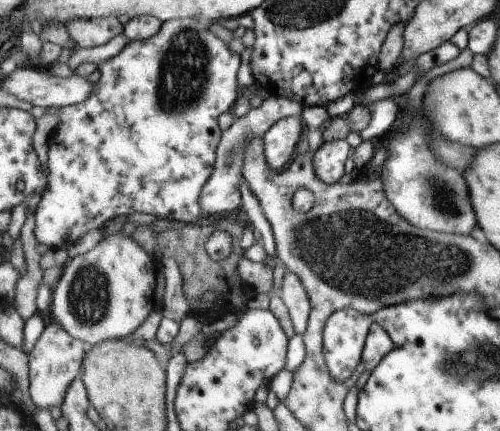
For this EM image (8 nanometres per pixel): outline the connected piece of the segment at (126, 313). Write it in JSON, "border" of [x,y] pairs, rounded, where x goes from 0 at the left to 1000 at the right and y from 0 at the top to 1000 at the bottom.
{"border":[[[234,538],[232,545],[208,550],[184,580],[168,592],[156,592],[138,601],[126,624],[126,638],[116,664],[104,675],[102,705],[98,715],[98,733],[106,735],[110,747],[120,749],[140,777],[180,798],[208,796],[208,791],[258,787],[264,773],[288,749],[288,742],[304,724],[322,724],[332,712],[332,638],[326,638],[326,619],[318,603],[306,592],[296,592],[264,550],[248,550],[244,541]]]}

